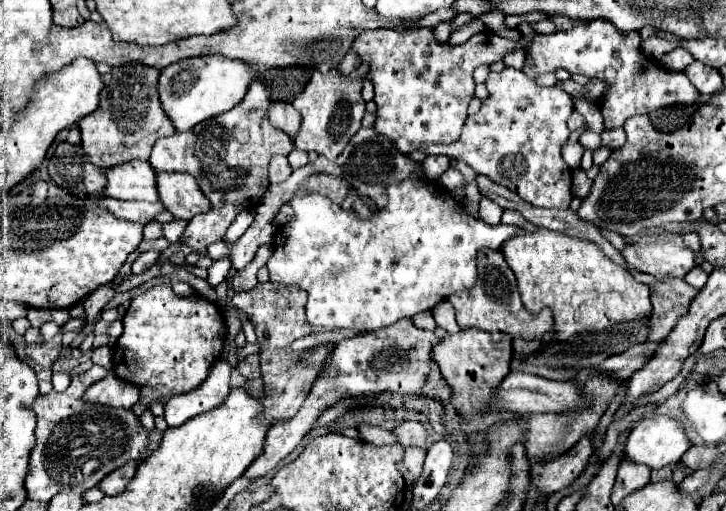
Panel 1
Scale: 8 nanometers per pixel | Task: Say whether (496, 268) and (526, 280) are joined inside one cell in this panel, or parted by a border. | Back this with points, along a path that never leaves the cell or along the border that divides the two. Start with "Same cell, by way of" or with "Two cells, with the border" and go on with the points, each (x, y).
Two cells, with the border (500, 250), (507, 265), (513, 270), (521, 301), (527, 308), (527, 311), (537, 314), (541, 312), (542, 308), (550, 307), (554, 319), (554, 328)

